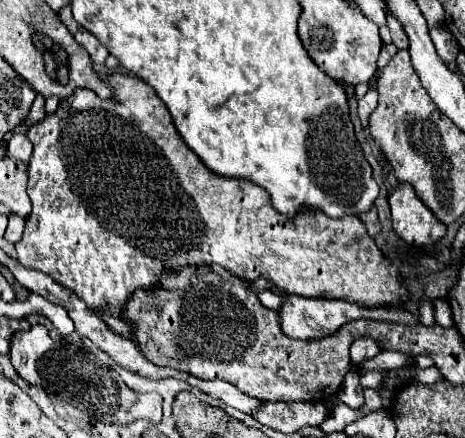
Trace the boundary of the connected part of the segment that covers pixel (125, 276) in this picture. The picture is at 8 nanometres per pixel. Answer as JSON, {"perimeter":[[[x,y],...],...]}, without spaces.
{"perimeter":[[[114,74],[106,82],[114,88],[116,102],[100,100],[98,96],[94,96],[92,90],[76,90],[76,94],[72,94],[70,98],[60,102],[56,114],[46,116],[44,120],[36,122],[26,132],[26,136],[34,144],[34,154],[28,162],[28,176],[30,176],[28,178],[28,196],[32,200],[32,214],[26,220],[22,240],[16,244],[18,262],[22,266],[26,266],[26,268],[30,266],[40,272],[48,272],[58,284],[74,290],[90,306],[90,310],[102,308],[106,314],[116,316],[116,318],[120,318],[120,310],[124,308],[128,296],[134,290],[142,288],[142,286],[152,288],[160,282],[160,276],[164,272],[178,272],[180,268],[190,266],[190,264],[220,264],[222,268],[236,274],[238,278],[252,278],[252,280],[266,278],[266,280],[274,282],[278,288],[282,288],[286,294],[296,294],[296,296],[304,296],[304,298],[340,298],[340,300],[348,300],[352,304],[366,306],[366,308],[376,308],[376,306],[398,308],[400,304],[406,304],[412,300],[412,294],[402,284],[398,268],[380,252],[380,248],[368,236],[366,226],[362,224],[360,218],[346,216],[346,218],[334,220],[334,218],[326,218],[326,214],[314,214],[314,218],[310,218],[310,214],[302,214],[302,218],[296,218],[294,222],[286,222],[286,218],[282,218],[282,214],[278,214],[278,210],[272,206],[270,194],[266,190],[262,190],[260,186],[256,186],[248,180],[242,180],[242,178],[226,178],[226,176],[218,176],[218,174],[210,172],[202,164],[202,160],[186,146],[186,142],[182,140],[182,136],[178,134],[178,130],[172,122],[172,116],[170,116],[166,104],[160,100],[160,96],[148,84],[144,84],[140,78],[122,76],[122,74]]]}

